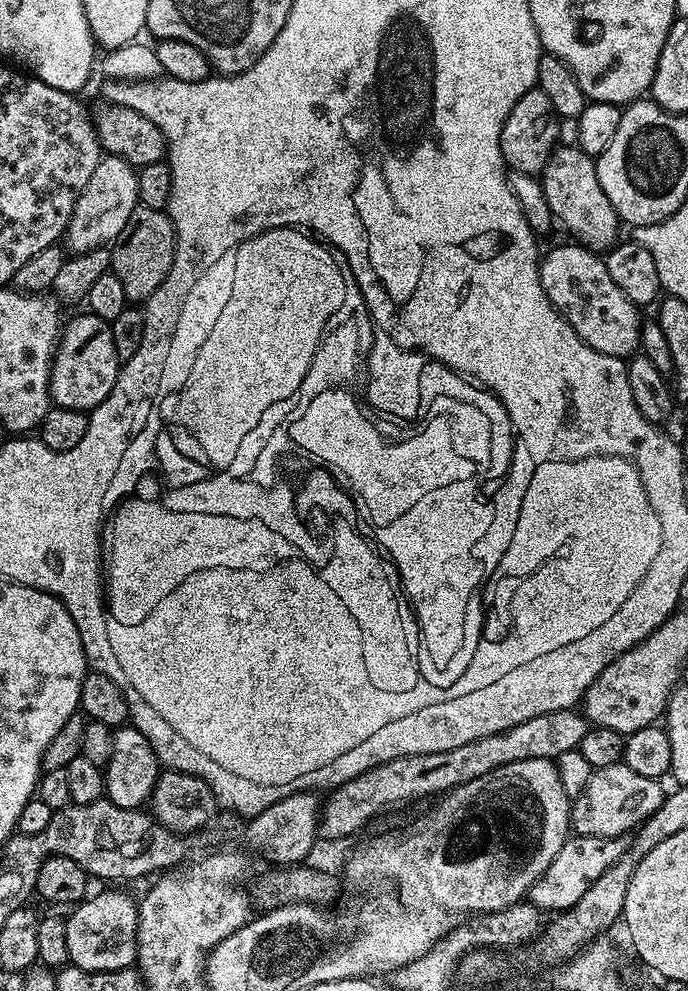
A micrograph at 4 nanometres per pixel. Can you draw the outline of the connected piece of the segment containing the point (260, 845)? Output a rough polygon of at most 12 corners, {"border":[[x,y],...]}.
{"border":[[294,790],[251,817],[254,851],[296,866],[320,831],[322,800]]}

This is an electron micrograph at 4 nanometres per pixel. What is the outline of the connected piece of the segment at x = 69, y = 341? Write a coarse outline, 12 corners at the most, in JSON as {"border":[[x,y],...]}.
{"border":[[109,321],[65,323],[48,383],[57,408],[91,413],[122,361]]}

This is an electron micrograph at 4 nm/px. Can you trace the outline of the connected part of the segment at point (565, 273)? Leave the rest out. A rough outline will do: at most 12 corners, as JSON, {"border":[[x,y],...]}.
{"border":[[579,242],[543,253],[542,288],[594,350],[640,348],[641,309]]}

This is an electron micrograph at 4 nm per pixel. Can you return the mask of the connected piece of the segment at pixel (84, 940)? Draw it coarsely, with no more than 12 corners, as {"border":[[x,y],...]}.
{"border":[[89,895],[66,916],[66,950],[87,972],[136,963],[137,901]]}

